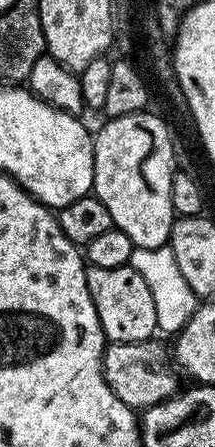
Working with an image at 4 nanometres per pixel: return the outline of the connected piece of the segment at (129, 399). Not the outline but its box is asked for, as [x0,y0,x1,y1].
[103,338,180,411]

